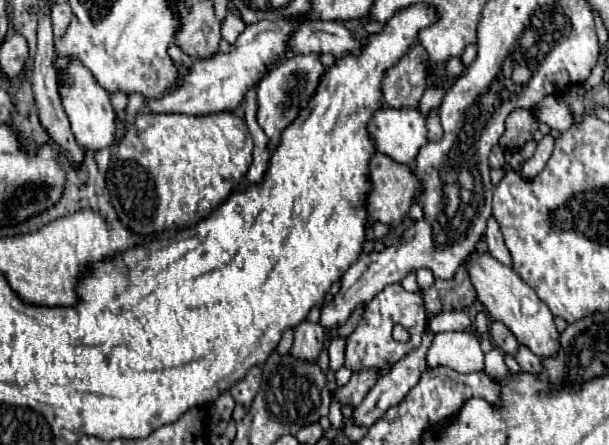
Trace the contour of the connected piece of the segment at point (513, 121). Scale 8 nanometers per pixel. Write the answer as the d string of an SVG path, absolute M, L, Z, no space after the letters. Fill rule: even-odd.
M516 109L506 119L506 131L500 137L502 149L520 149L526 141L532 139L532 131L538 129L538 121L532 111Z

